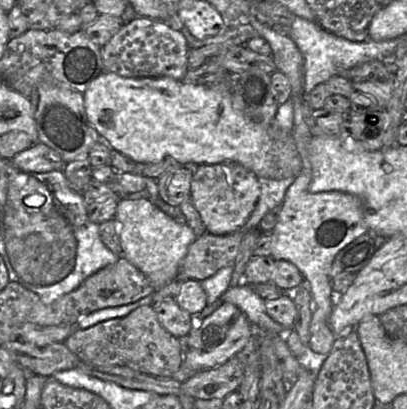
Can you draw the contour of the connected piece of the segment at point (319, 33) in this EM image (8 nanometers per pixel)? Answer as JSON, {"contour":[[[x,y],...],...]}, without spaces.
{"contour":[[[295,16],[288,29],[288,35],[296,43],[304,59],[302,94],[308,94],[315,86],[326,82],[331,76],[339,75],[350,66],[370,60],[386,60],[384,55],[388,56],[388,53],[380,53],[375,40],[352,41],[326,31],[315,21],[300,16]]]}

